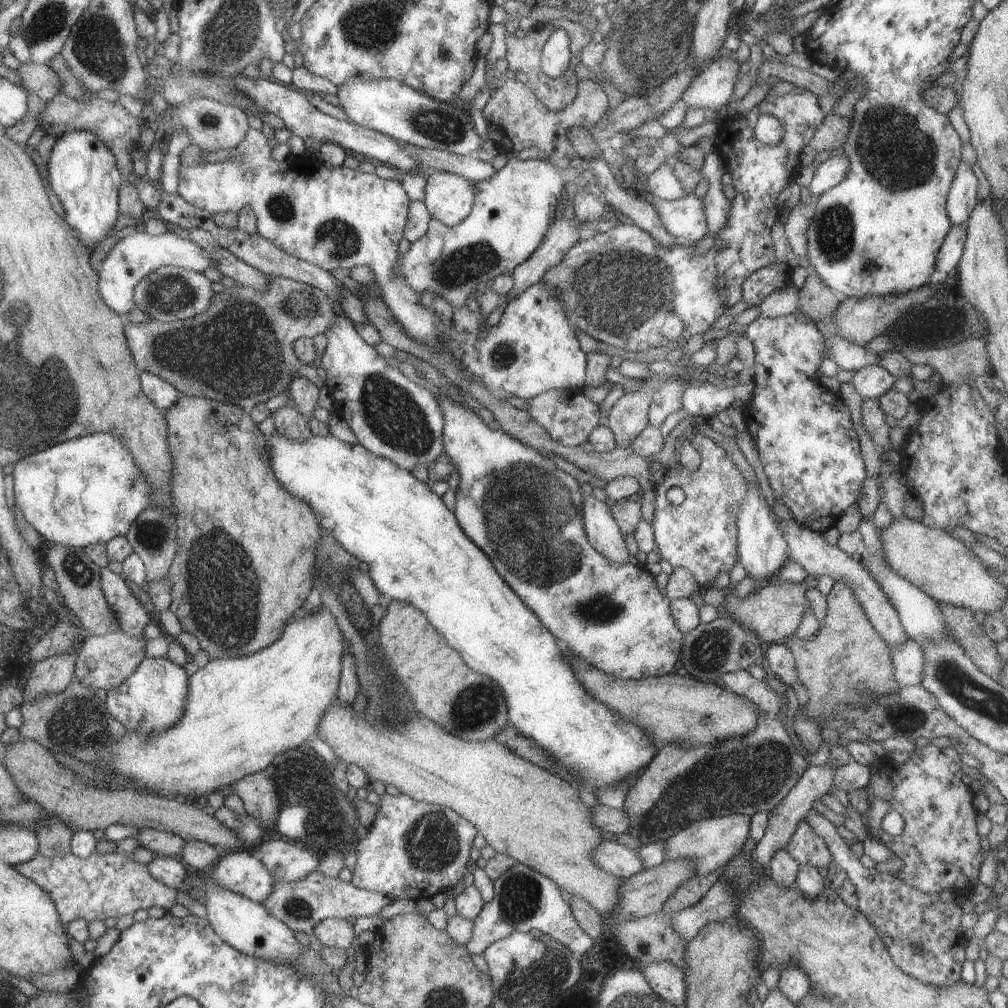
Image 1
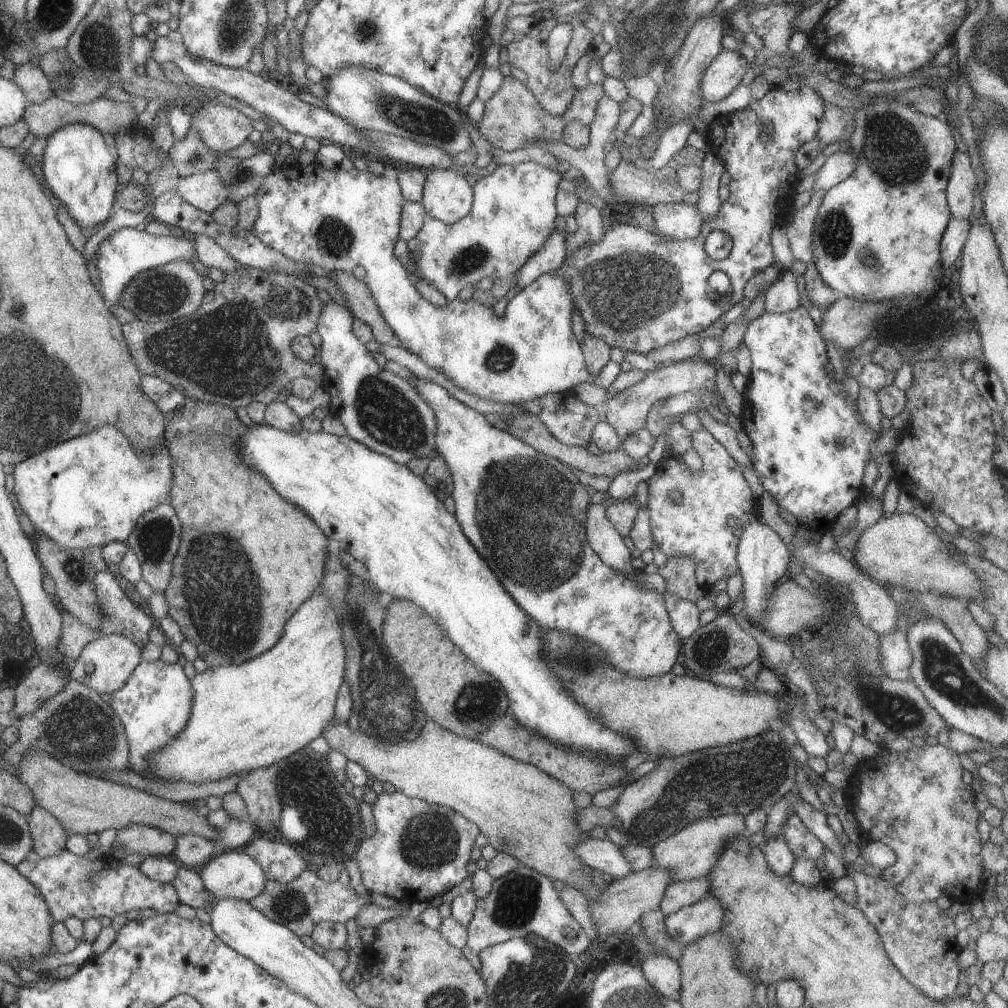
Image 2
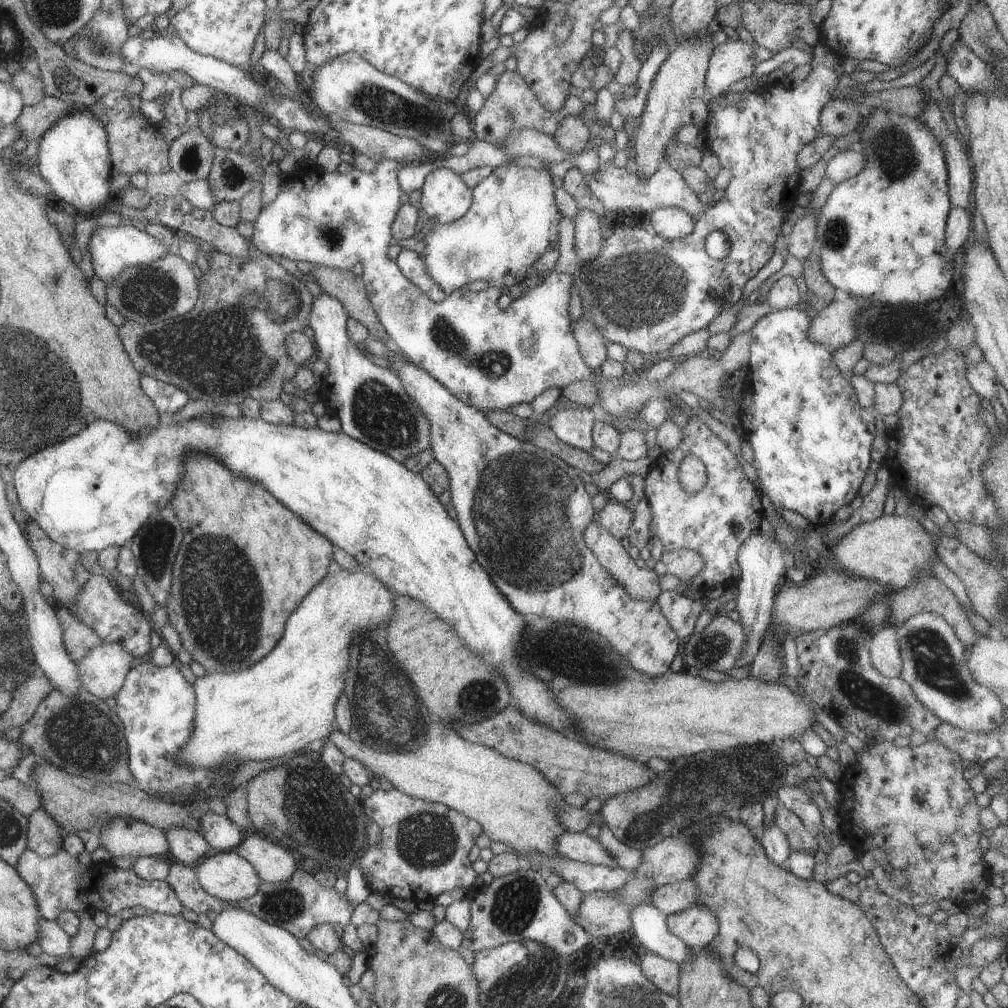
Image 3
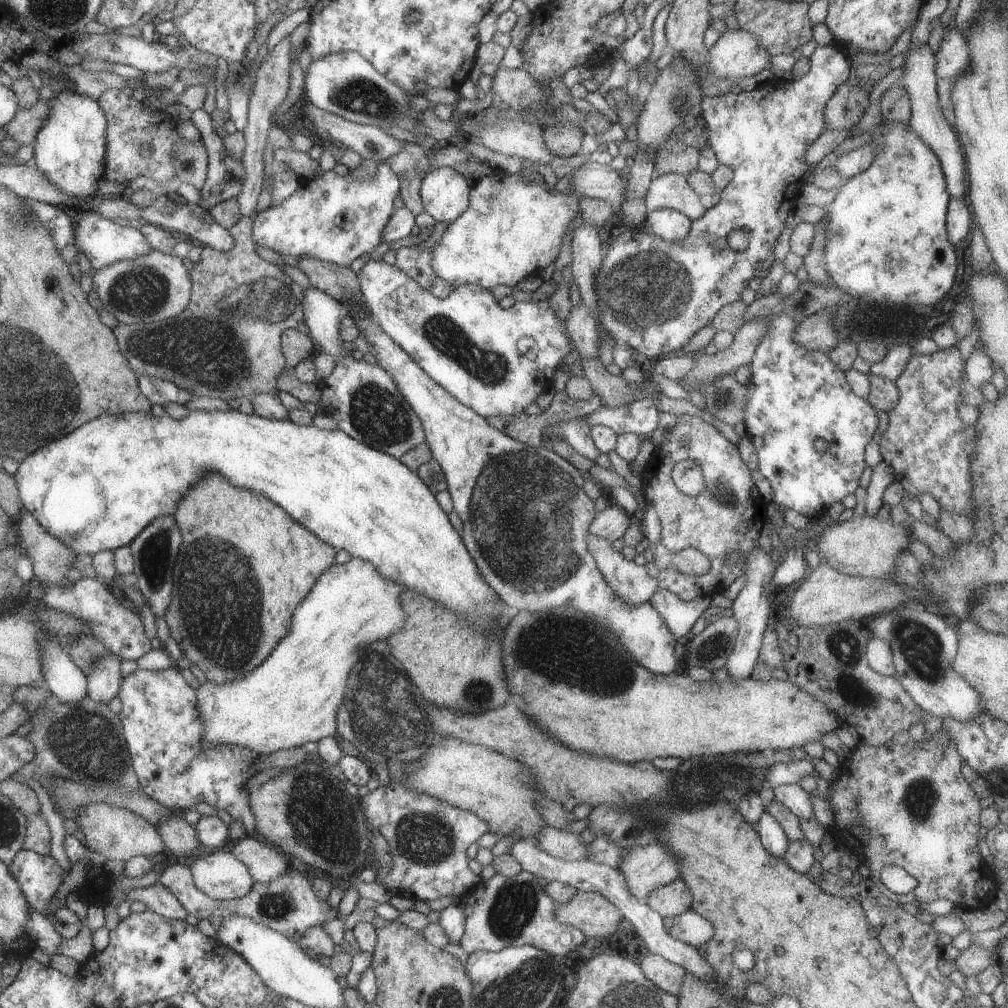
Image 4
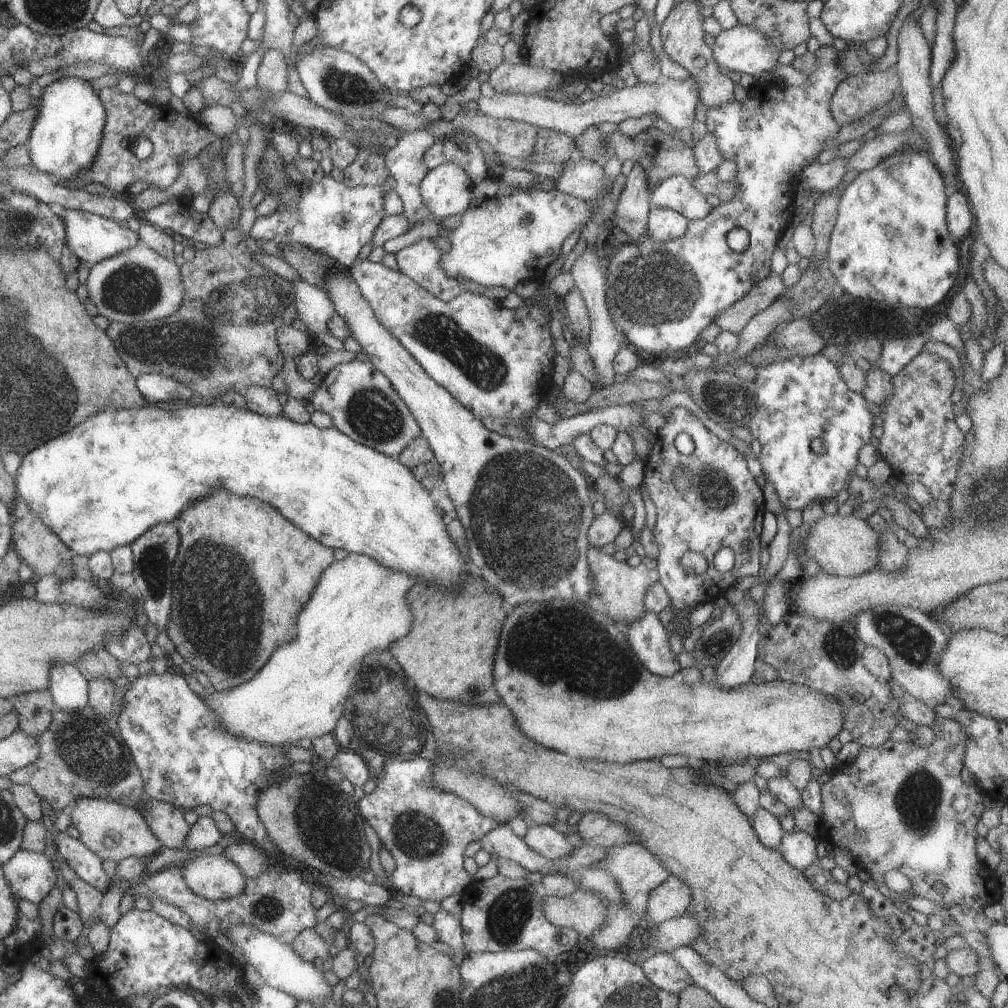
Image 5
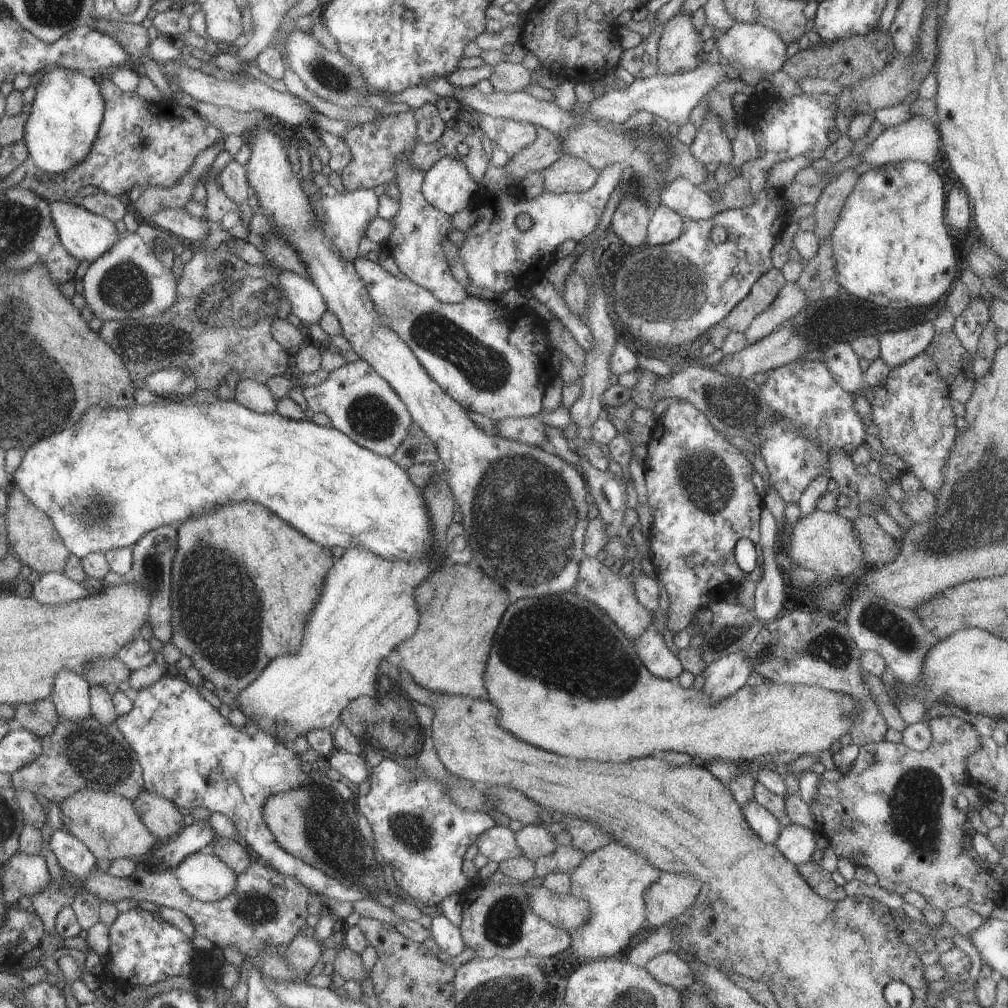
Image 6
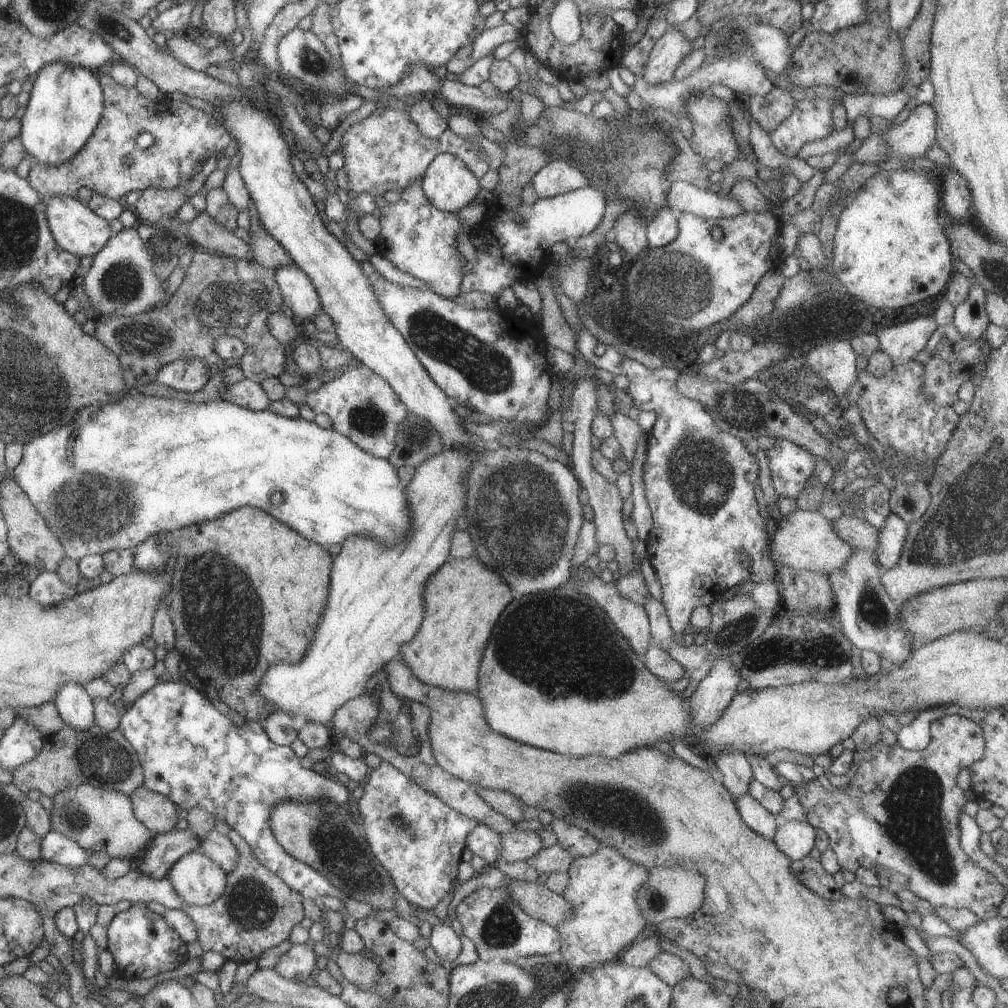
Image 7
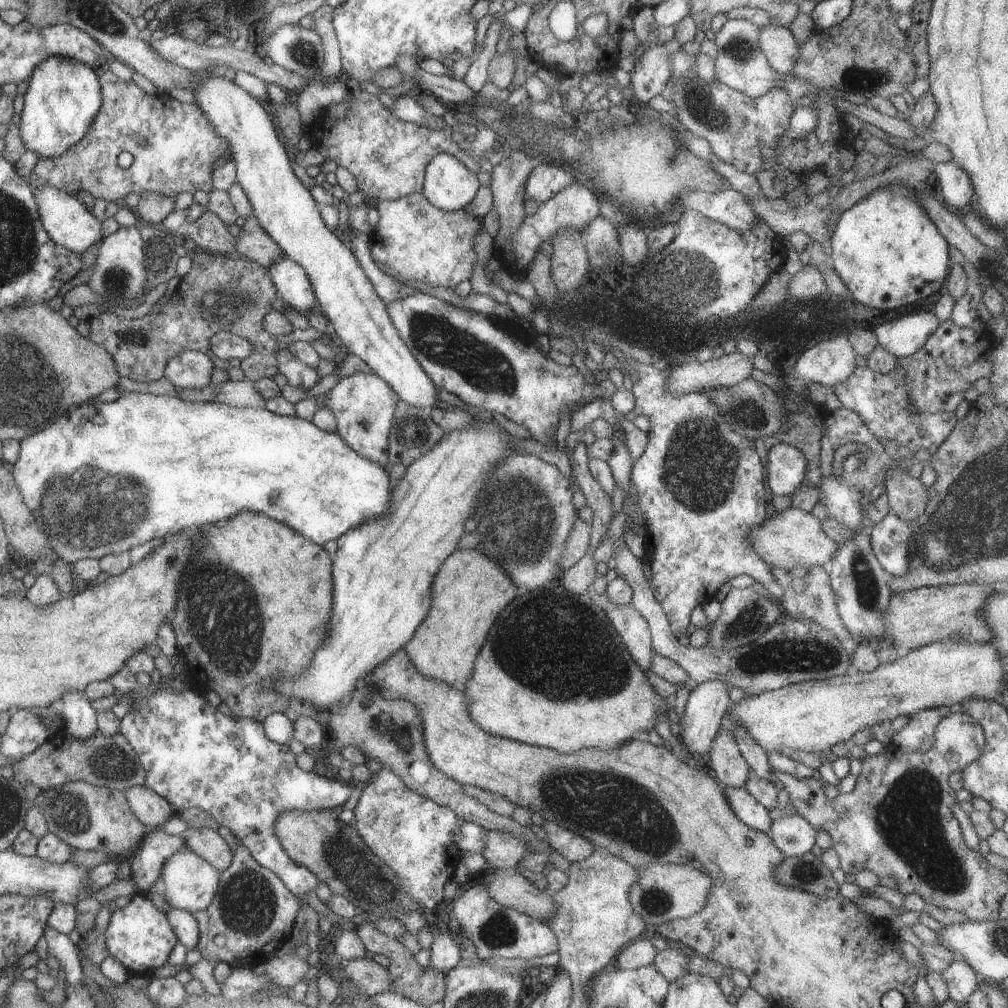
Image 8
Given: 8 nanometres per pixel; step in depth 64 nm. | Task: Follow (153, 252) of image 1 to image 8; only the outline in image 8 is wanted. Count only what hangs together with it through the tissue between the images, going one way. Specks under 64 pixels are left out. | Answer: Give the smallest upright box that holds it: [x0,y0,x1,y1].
[30,184,103,255]

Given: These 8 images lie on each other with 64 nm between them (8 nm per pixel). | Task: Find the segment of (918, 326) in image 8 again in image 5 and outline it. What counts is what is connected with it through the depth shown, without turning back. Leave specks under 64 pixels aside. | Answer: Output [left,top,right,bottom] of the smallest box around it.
[871,332,930,376]

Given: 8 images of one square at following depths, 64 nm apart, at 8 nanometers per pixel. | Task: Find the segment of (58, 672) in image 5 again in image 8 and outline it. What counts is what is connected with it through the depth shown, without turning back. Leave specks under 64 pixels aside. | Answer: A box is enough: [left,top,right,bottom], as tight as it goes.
[56,690,98,740]

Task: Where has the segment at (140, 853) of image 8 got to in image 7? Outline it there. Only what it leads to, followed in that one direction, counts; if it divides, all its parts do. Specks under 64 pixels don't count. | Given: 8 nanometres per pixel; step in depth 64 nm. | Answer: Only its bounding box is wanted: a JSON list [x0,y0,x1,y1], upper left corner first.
[137,827,199,880]

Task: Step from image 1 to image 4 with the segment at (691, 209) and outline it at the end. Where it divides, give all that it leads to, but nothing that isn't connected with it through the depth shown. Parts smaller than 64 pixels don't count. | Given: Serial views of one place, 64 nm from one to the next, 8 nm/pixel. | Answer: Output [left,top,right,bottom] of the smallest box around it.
[645,209,691,241]

